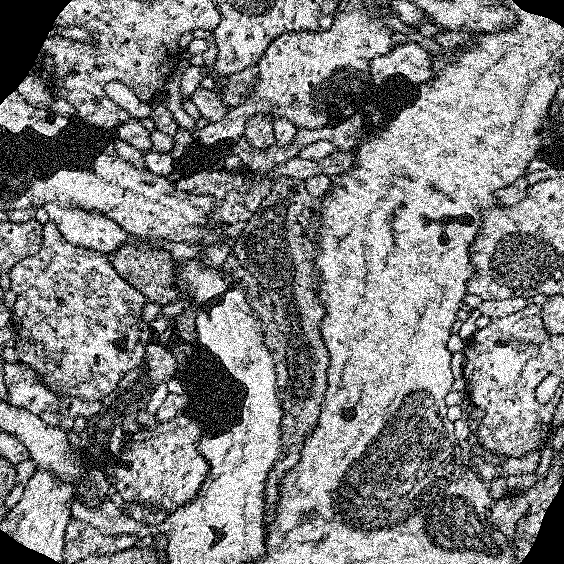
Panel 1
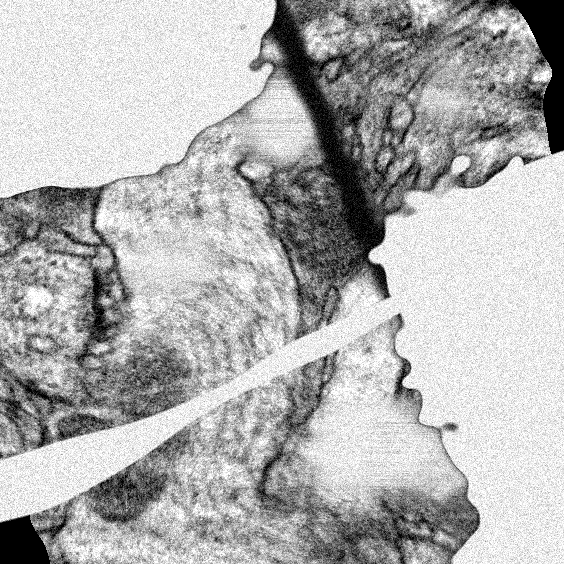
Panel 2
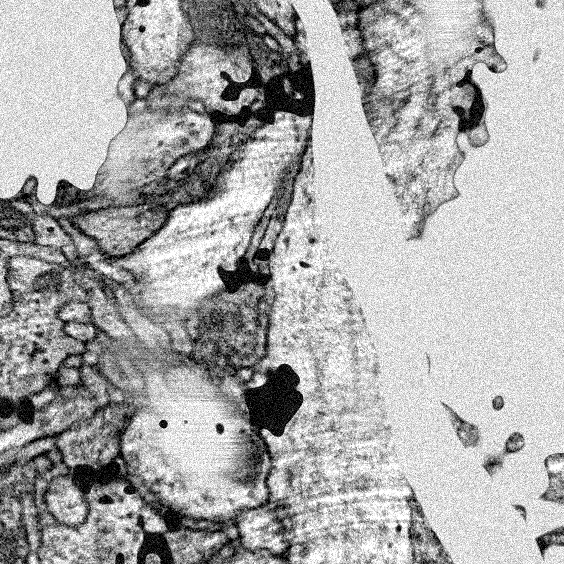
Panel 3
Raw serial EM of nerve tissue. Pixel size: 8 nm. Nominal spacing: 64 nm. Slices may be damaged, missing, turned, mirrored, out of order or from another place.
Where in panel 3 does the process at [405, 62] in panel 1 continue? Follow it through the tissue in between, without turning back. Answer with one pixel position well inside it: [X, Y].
[258, 529]

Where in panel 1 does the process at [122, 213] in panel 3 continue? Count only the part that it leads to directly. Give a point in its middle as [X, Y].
[147, 268]

